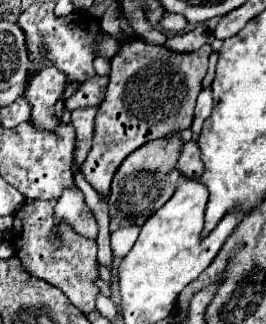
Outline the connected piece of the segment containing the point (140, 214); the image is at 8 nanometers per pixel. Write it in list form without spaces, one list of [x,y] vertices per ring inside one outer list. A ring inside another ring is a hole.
[[[176,135],[166,139],[154,139],[144,143],[140,149],[136,149],[124,159],[124,163],[118,167],[112,179],[110,197],[108,197],[110,231],[130,225],[144,225],[144,221],[174,195],[176,185],[182,179],[180,171],[176,169],[176,161],[182,145],[184,143]]]

